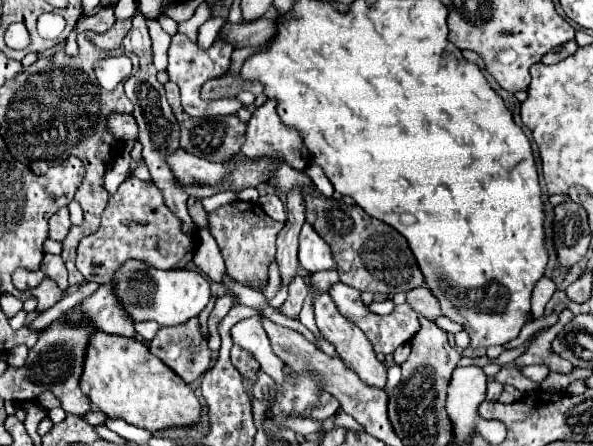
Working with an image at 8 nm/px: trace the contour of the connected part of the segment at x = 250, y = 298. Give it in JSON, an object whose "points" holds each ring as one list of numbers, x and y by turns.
{"points":[[227,278,227,286,233,290,233,294,235,296,239,296,239,300,245,304,245,306,265,306,267,304,267,300,257,292,257,290,251,290,251,288,247,288,247,286,241,286,239,282,235,282,235,280,231,280,231,278]]}

